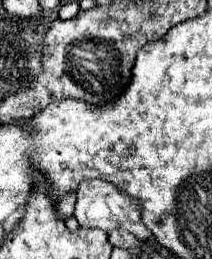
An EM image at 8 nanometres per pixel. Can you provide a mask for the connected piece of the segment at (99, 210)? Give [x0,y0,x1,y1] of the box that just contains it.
[75,178,151,240]

